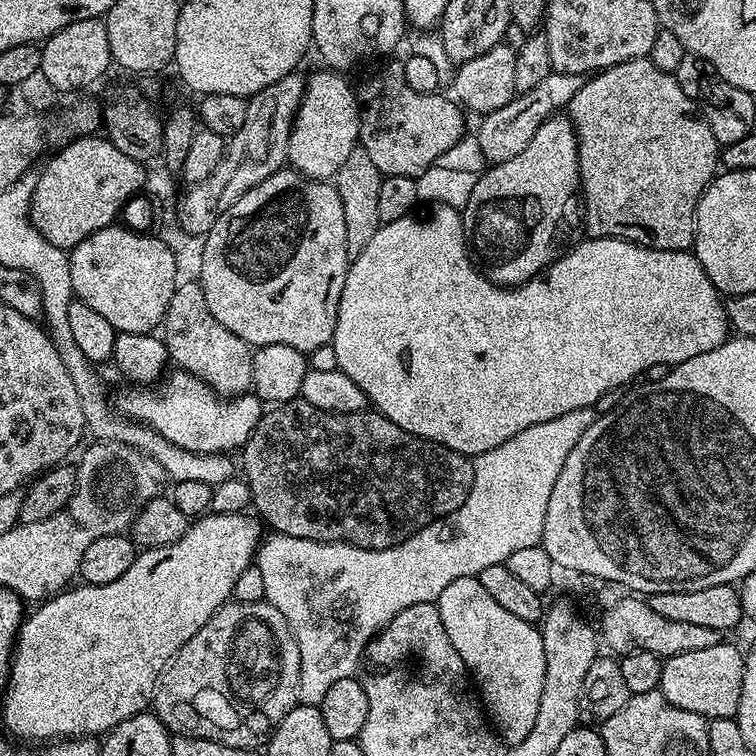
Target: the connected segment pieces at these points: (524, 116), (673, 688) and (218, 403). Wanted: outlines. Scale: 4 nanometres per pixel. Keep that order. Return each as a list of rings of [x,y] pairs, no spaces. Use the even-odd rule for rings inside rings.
[[[551,72],[539,86],[534,86],[534,90],[526,90],[512,97],[512,101],[502,110],[494,110],[483,117],[484,120],[478,127],[480,137],[480,149],[485,161],[489,165],[510,162],[526,146],[530,146],[530,138],[538,134],[538,126],[546,122],[552,116],[563,113],[568,107],[570,98],[584,85],[585,77],[574,74],[562,74],[561,72]]]
[[[721,642],[706,650],[690,650],[663,661],[659,692],[674,706],[705,718],[732,718],[740,709],[745,657],[732,644]]]
[[[183,370],[173,373],[172,377],[169,375],[156,387],[128,386],[128,389],[114,400],[115,407],[125,417],[160,432],[162,438],[174,442],[174,446],[182,446],[182,450],[194,450],[202,454],[232,454],[235,453],[235,448],[236,451],[243,449],[244,443],[252,437],[252,431],[258,426],[262,415],[260,397],[245,394],[225,399],[210,385],[203,384],[197,376]]]

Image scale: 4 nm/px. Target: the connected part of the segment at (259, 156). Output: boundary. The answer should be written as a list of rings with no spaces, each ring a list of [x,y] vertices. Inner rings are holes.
[[[300,74],[283,76],[248,100],[246,122],[242,122],[242,130],[227,141],[218,170],[214,170],[206,182],[191,185],[180,200],[180,224],[186,231],[206,234],[214,222],[218,222],[218,218],[222,218],[222,214],[226,214],[242,194],[246,194],[246,190],[266,182],[270,174],[288,164],[288,139],[304,97],[305,83],[305,77],[300,77]]]

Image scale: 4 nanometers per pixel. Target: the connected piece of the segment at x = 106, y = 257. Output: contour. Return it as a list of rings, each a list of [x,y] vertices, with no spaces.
[[[109,226],[90,234],[85,240],[78,242],[76,248],[71,249],[68,261],[75,299],[86,302],[86,306],[93,310],[98,310],[98,314],[102,314],[102,318],[106,318],[106,322],[110,322],[110,326],[114,326],[117,333],[151,333],[159,329],[170,306],[170,298],[178,283],[176,256],[158,237],[156,234],[134,232],[123,226]]]

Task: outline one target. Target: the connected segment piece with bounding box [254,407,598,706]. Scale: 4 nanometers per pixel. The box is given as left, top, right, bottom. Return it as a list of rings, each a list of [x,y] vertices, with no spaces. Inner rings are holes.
[[[595,407],[570,410],[570,414],[562,414],[550,422],[542,422],[538,426],[530,426],[526,430],[519,432],[514,438],[502,442],[497,448],[491,448],[488,452],[480,453],[474,460],[476,477],[472,483],[472,489],[466,498],[466,502],[459,510],[445,516],[443,520],[436,520],[432,524],[427,524],[422,531],[414,533],[409,540],[404,540],[401,544],[396,544],[392,548],[384,548],[381,552],[374,552],[371,548],[356,548],[352,544],[327,544],[317,540],[294,538],[293,536],[269,535],[269,540],[267,537],[261,543],[254,563],[258,566],[258,570],[262,570],[262,579],[264,579],[266,585],[264,600],[273,604],[278,610],[278,614],[282,614],[282,618],[286,618],[288,629],[292,631],[292,637],[298,642],[298,654],[300,655],[299,703],[319,706],[326,694],[326,690],[330,690],[330,686],[334,686],[334,682],[338,682],[347,676],[355,677],[358,672],[358,665],[361,663],[369,642],[373,640],[381,628],[385,628],[402,610],[406,610],[415,604],[430,604],[439,601],[442,590],[446,590],[446,586],[450,586],[450,582],[454,582],[463,576],[476,576],[482,570],[486,570],[486,566],[507,562],[510,554],[514,554],[514,550],[522,550],[526,546],[540,544],[544,534],[546,506],[550,502],[550,494],[552,493],[554,482],[558,478],[558,474],[562,470],[570,450],[576,445],[578,438],[582,438],[582,434],[586,434],[586,430],[596,420],[597,415],[598,412]]]

